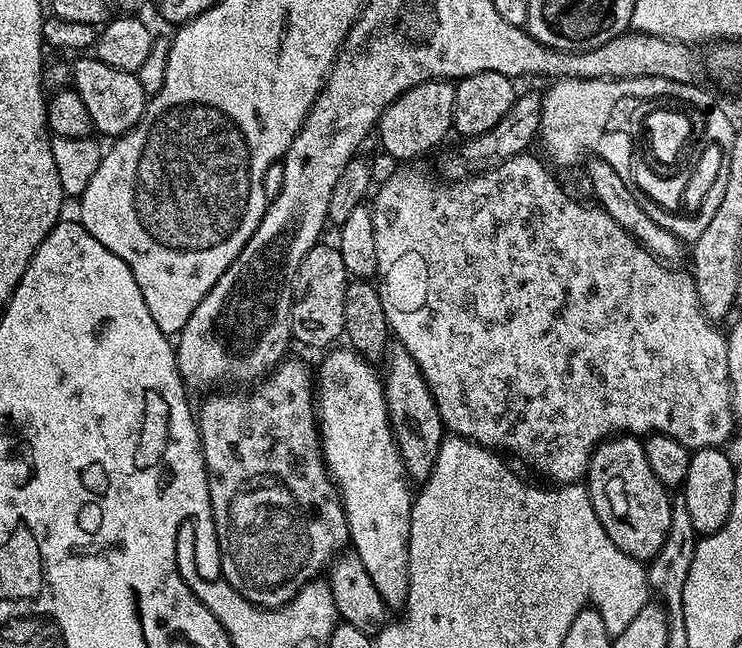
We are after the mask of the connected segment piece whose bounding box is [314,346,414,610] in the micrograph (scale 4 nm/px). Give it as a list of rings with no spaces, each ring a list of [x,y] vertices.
[[[348,346],[340,347],[333,347],[327,353],[329,356],[320,364],[320,373],[317,371],[314,376],[320,448],[324,451],[324,465],[328,468],[328,475],[340,489],[351,551],[362,558],[362,566],[366,566],[374,587],[378,589],[378,594],[382,594],[382,602],[389,609],[400,610],[408,597],[408,539],[414,492],[408,489],[408,471],[396,445],[392,424],[388,421],[388,402],[384,397],[381,373],[376,373],[372,369],[373,365],[359,352]]]

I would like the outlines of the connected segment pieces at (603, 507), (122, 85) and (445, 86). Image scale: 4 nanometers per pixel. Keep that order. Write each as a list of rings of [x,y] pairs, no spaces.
[[[617,434],[603,440],[592,451],[586,487],[594,514],[598,522],[602,522],[602,530],[610,534],[610,542],[614,542],[618,550],[630,554],[630,558],[651,562],[658,550],[662,550],[662,542],[666,542],[672,500],[669,489],[654,478],[654,470],[650,470],[650,462],[646,462],[643,443],[631,434]]]
[[[92,54],[81,56],[84,57],[72,68],[71,83],[82,98],[82,102],[86,102],[86,110],[92,119],[93,129],[108,136],[107,138],[124,135],[142,118],[150,96],[144,92],[137,73],[114,70],[114,66],[106,66],[106,62],[97,60]]]
[[[439,78],[427,80],[406,90],[380,115],[378,136],[380,144],[393,156],[396,162],[412,162],[415,156],[436,148],[447,132],[453,131],[454,94],[456,84]]]

